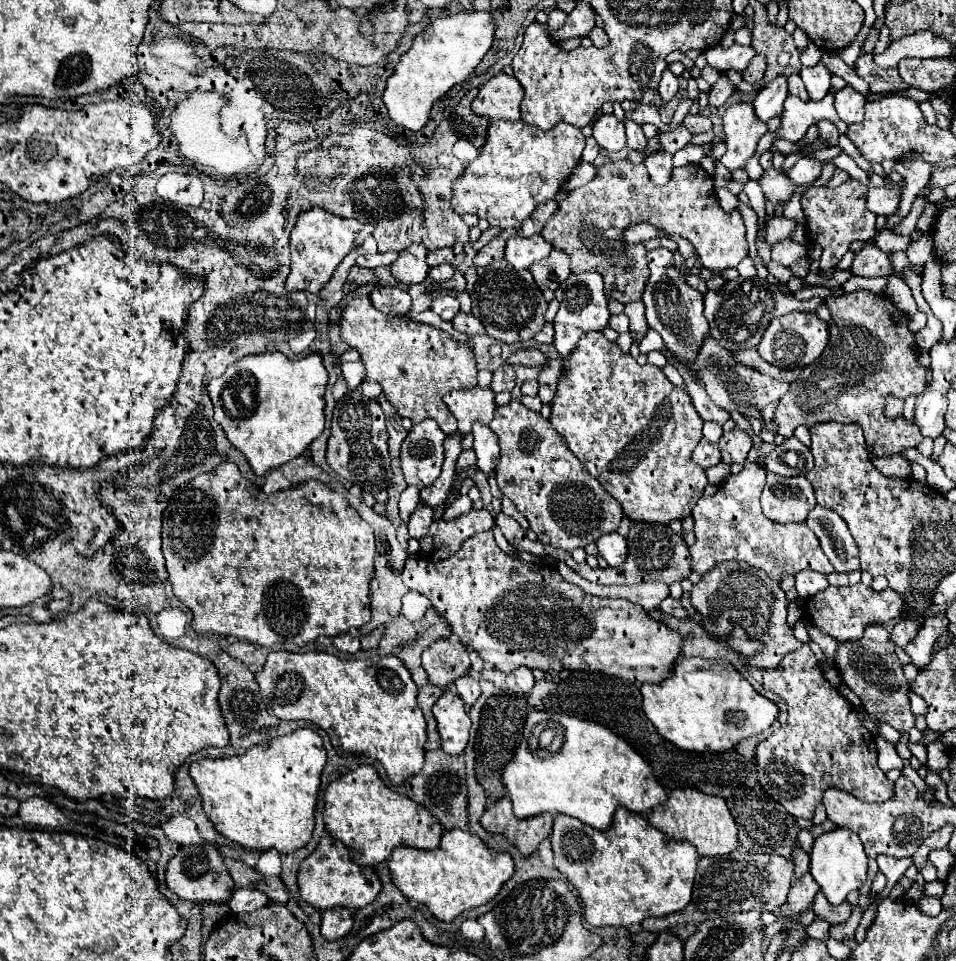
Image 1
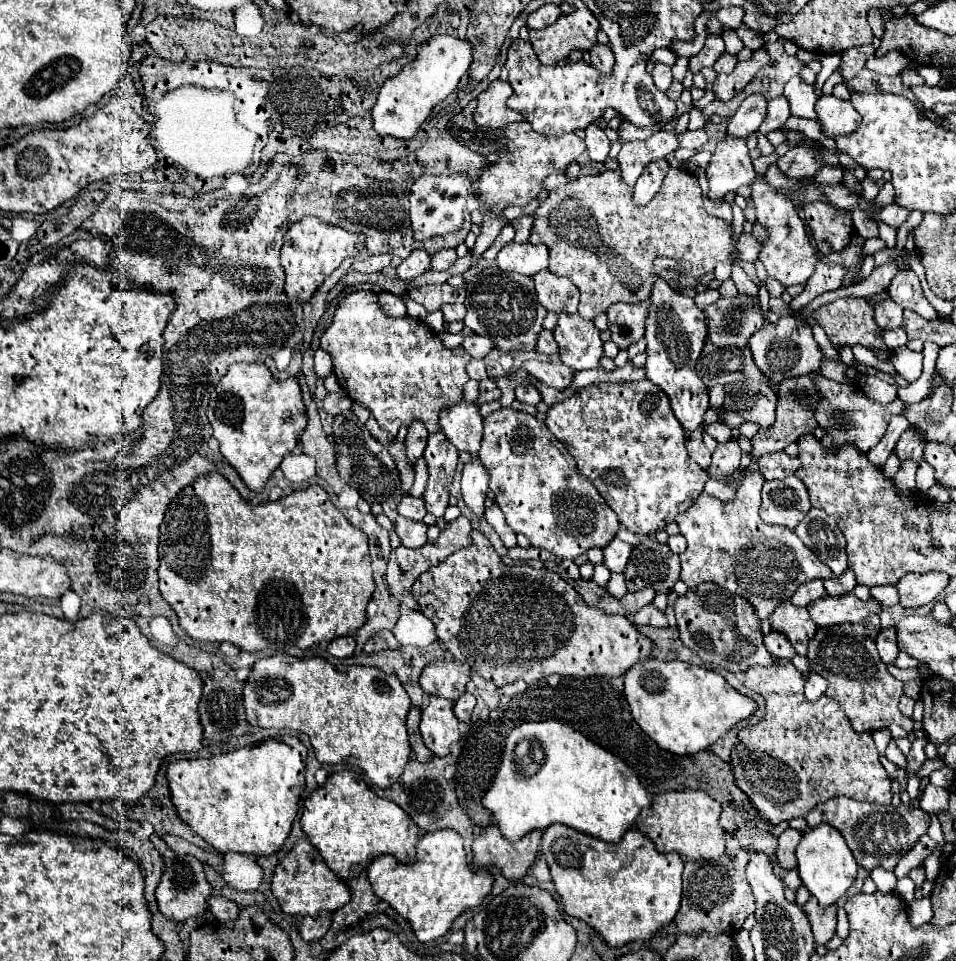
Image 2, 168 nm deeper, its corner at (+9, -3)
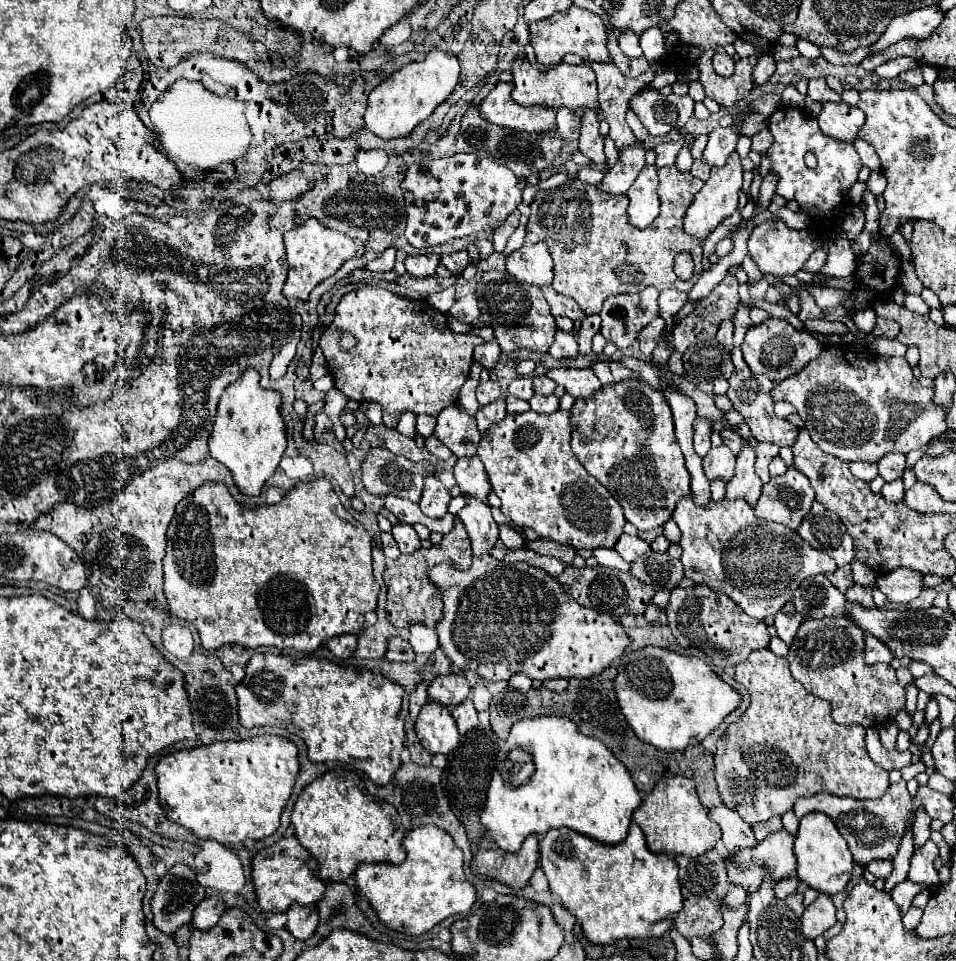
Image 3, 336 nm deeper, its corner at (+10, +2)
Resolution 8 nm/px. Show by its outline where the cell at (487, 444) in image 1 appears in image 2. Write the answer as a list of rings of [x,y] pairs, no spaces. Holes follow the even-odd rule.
[[[473,456],[465,468],[463,468],[463,478],[461,478],[461,494],[465,504],[479,516],[483,516],[483,502],[487,498],[487,488],[489,488],[489,474],[485,466],[479,462],[477,456]]]

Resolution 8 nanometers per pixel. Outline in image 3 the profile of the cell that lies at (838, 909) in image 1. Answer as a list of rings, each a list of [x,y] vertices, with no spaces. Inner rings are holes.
[[[820,893],[820,897],[806,907],[802,921],[802,935],[808,941],[814,941],[818,935],[822,935],[826,929],[830,929],[836,923],[836,909],[828,895]]]

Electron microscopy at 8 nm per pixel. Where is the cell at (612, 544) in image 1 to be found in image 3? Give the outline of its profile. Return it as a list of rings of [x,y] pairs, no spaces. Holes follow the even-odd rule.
[[[624,533],[624,535],[618,539],[618,543],[616,543],[614,549],[620,553],[620,557],[622,557],[624,561],[634,563],[640,555],[644,555],[644,553],[650,551],[650,545],[648,545],[644,539],[636,537],[636,535],[626,535],[626,533]]]

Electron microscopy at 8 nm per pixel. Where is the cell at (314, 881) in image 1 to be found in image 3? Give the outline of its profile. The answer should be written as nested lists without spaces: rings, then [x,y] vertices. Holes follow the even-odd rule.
[[[282,837],[272,847],[258,851],[252,859],[252,883],[260,909],[268,913],[284,913],[292,903],[318,903],[318,897],[322,897],[324,881],[316,875],[316,867],[318,863],[306,849],[302,849],[296,837]]]

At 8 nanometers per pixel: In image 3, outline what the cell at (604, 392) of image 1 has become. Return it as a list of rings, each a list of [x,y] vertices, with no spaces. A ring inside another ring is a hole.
[[[622,381],[618,385],[604,387],[602,393],[590,401],[576,399],[572,407],[572,451],[588,473],[614,495],[622,505],[626,519],[640,531],[662,527],[676,509],[678,499],[690,493],[690,475],[686,473],[684,457],[674,435],[670,407],[664,395],[652,389],[646,381]]]

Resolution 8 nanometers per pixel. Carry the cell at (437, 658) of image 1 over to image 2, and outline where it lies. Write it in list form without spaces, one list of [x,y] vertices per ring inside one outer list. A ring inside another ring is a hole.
[[[453,658],[427,664],[419,678],[423,692],[443,696],[447,700],[457,700],[465,692],[467,682],[469,682],[467,662],[459,662]]]

